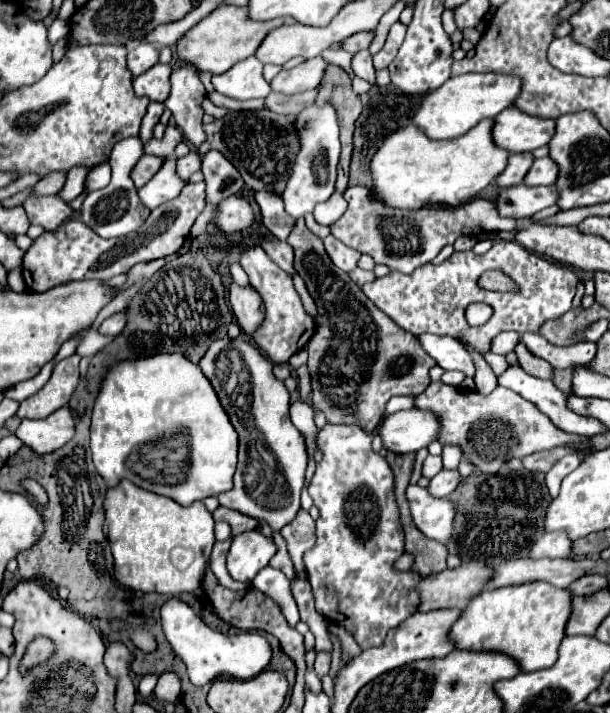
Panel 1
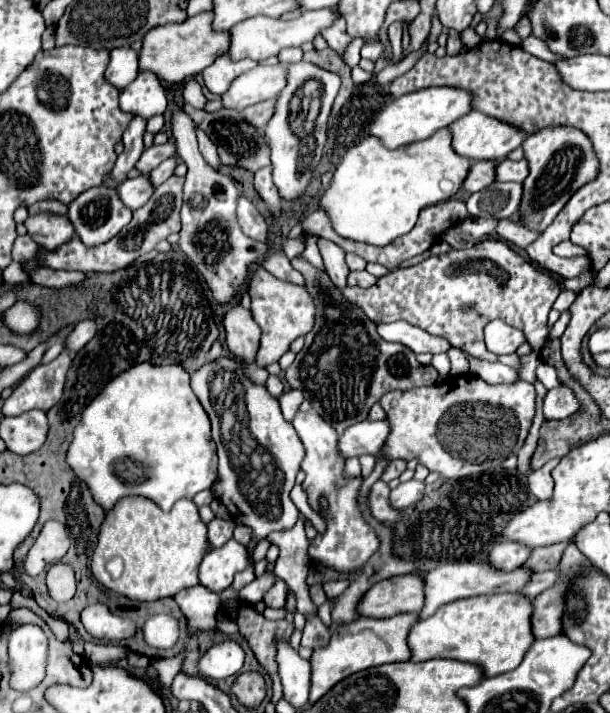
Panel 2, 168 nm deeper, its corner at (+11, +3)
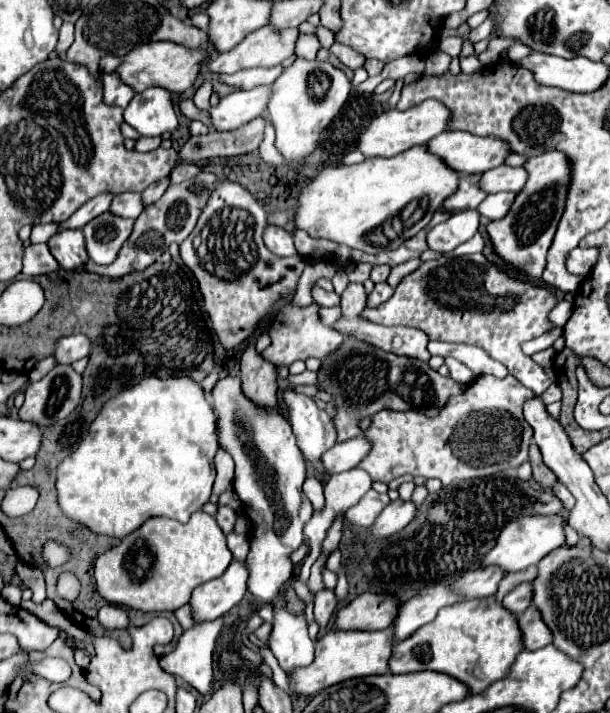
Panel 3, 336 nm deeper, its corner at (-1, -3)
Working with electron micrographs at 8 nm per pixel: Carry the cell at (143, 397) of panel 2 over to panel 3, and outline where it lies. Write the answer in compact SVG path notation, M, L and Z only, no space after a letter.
M148 376L144 378L140 384L125 388L114 398L106 402L106 406L102 408L102 412L96 416L96 420L90 424L90 432L88 436L80 442L80 446L68 454L64 458L64 462L60 462L58 472L56 472L56 494L58 494L58 506L64 512L64 516L68 516L70 520L76 520L78 524L84 524L84 528L88 528L94 534L104 534L104 536L112 536L112 538L124 538L128 534L132 534L136 528L140 528L148 518L154 516L164 516L164 518L172 518L178 522L186 522L190 518L192 512L200 510L212 494L212 486L214 486L214 478L216 472L212 470L212 462L214 462L214 452L218 448L218 436L216 436L216 416L212 412L210 402L204 396L204 390L200 384L192 384L192 380L188 378L166 378L160 380L158 376Z

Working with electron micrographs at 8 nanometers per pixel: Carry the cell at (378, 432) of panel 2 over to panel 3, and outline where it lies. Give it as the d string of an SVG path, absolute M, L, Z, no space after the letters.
M356 436L348 442L334 444L322 458L322 472L334 476L358 466L358 462L370 452L370 442L364 436Z

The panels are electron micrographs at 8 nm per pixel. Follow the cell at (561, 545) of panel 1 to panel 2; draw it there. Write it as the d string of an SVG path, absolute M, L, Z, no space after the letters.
M496 542L488 558L494 566L502 570L514 570L528 560L530 552L532 550L528 550L528 546L520 546L520 542Z

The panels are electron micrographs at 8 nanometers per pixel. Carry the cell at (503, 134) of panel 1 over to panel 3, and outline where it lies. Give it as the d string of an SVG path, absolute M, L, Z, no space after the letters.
M442 132L432 138L426 148L460 174L482 174L504 164L510 154L508 146L500 142L502 140L482 138L468 132Z

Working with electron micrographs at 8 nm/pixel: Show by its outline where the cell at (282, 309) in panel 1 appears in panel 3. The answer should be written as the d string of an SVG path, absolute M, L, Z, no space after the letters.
M286 304L282 308L282 312L276 316L274 326L270 330L270 338L272 344L262 352L262 356L272 362L272 364L286 364L290 366L296 360L306 360L310 356L324 360L324 356L332 354L336 348L340 348L340 344L344 342L344 336L332 328L326 328L320 320L318 320L318 304L306 306L306 308L298 308L294 304Z

